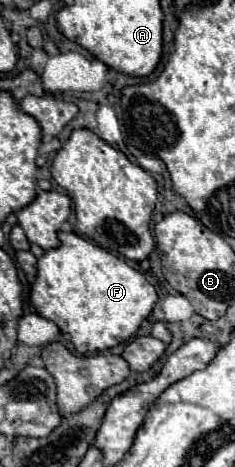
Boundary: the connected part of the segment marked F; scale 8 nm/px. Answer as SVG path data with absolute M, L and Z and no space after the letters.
M59 232L59 238L61 246L47 250L37 262L37 278L31 290L31 302L35 310L47 320L55 322L63 334L69 334L71 342L81 354L97 350L101 352L121 342L127 342L139 330L141 322L151 314L157 302L157 292L153 284L141 272L131 268L123 258L107 252L105 248L97 246L87 238L81 238L73 232Z

